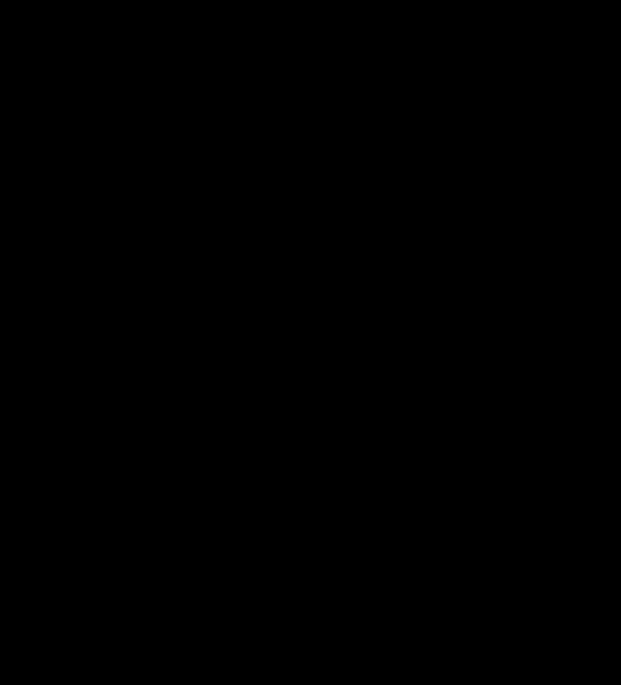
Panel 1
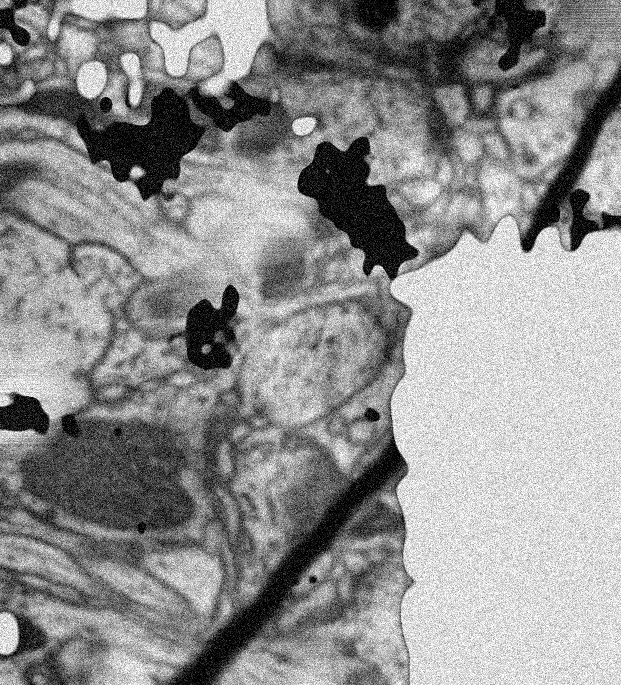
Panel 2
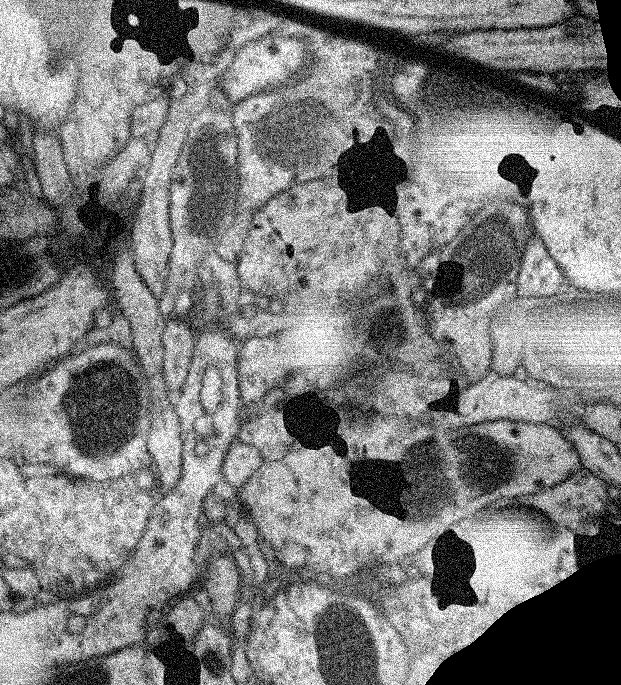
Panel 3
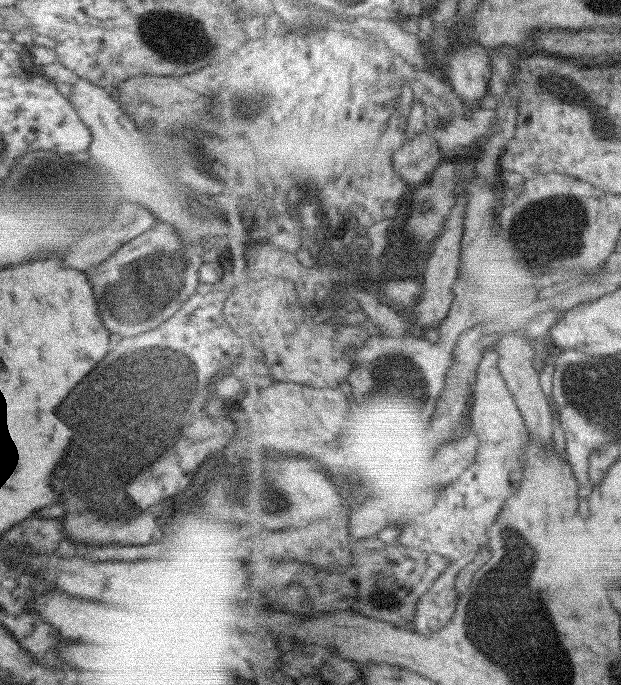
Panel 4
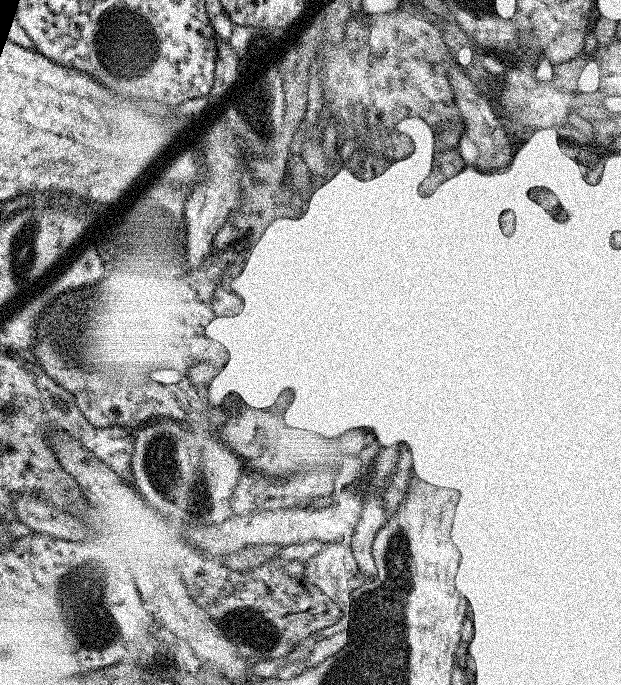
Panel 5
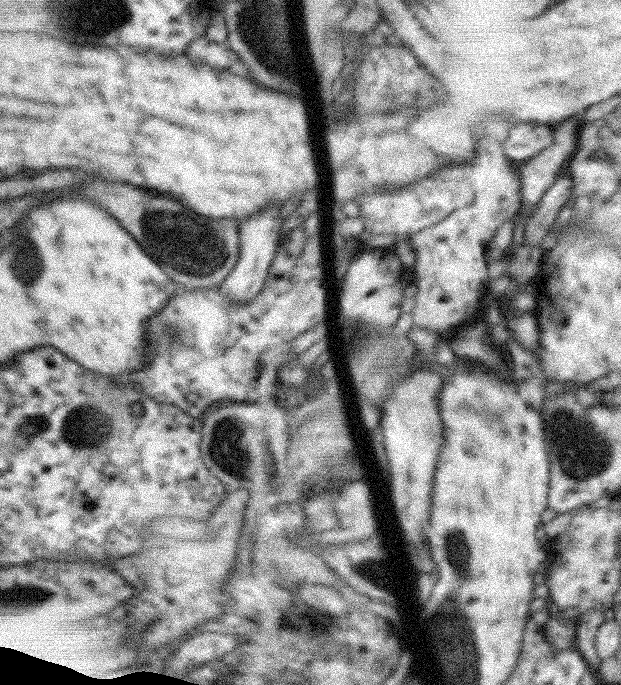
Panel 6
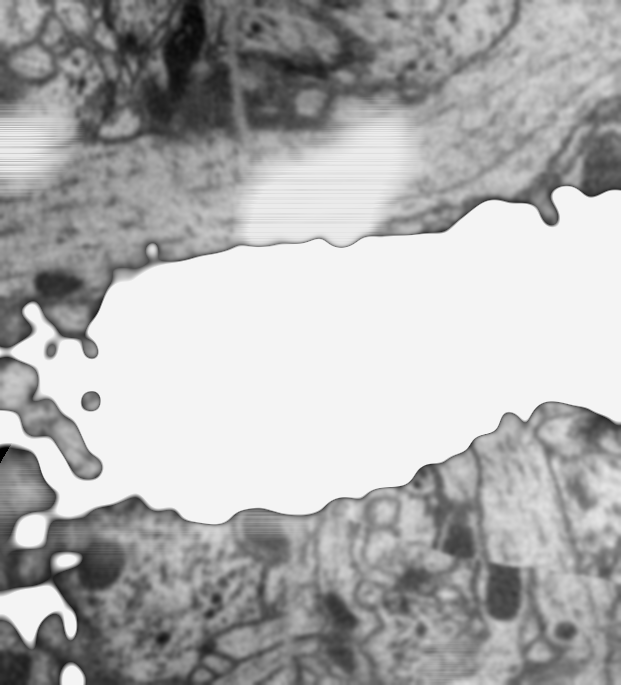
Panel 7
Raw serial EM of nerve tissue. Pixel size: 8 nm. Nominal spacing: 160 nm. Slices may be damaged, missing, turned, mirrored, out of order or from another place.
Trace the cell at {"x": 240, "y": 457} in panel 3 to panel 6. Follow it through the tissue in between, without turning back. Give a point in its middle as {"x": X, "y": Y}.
{"x": 529, "y": 140}

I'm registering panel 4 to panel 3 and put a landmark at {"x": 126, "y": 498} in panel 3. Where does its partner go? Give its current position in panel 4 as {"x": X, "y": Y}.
{"x": 546, "y": 151}

